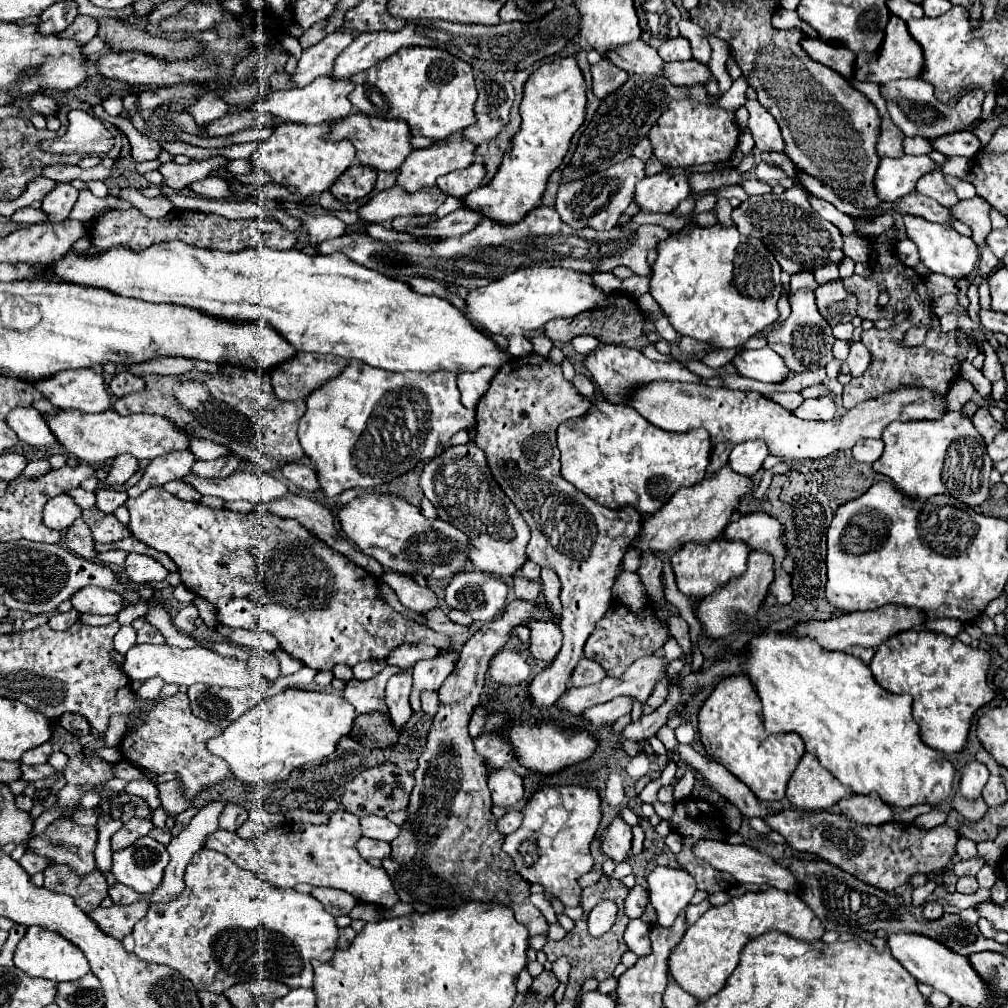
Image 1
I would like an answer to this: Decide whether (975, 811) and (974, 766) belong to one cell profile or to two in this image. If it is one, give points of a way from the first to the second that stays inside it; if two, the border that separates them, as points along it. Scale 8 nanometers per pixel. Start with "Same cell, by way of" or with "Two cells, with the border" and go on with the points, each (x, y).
Two cells, with the border (957, 789), (960, 791), (960, 794), (963, 796), (963, 799), (966, 799), (966, 802), (975, 802), (977, 799), (982, 798)

